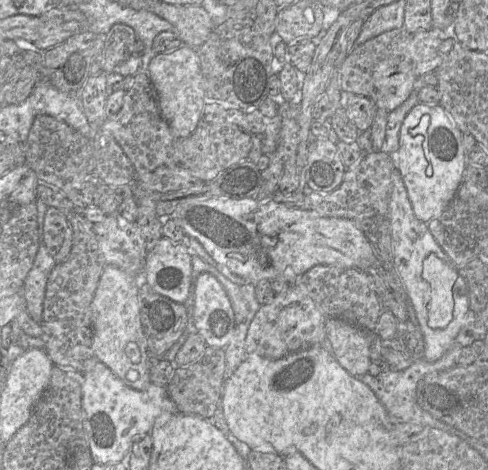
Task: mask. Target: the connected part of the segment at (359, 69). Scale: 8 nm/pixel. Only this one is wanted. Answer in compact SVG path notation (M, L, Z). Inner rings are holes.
M404 28L386 31L353 46L341 66L343 91L372 99L378 109L391 112L411 94L417 76L413 67L413 34Z

